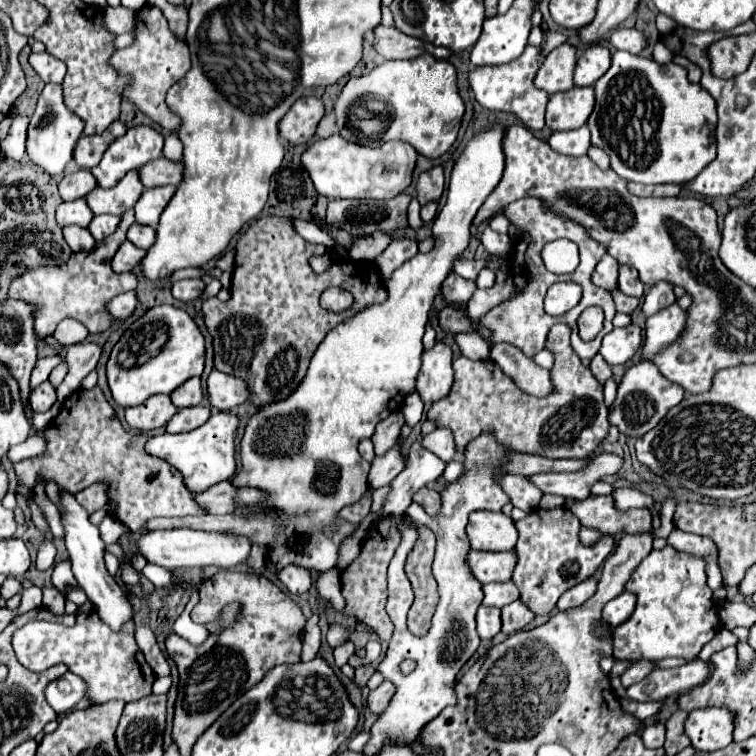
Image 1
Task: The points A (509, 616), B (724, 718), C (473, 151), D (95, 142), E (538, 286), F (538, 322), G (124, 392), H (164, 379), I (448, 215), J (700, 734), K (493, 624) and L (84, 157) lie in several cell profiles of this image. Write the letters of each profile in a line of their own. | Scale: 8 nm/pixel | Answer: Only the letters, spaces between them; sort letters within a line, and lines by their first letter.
A
B J
C I
D L
E F
G H
K

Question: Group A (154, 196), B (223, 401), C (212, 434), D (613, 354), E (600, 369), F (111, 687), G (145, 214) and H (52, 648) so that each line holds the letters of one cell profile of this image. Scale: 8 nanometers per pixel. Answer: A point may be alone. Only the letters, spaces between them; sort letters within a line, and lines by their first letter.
A G
B
C
D
E
F H

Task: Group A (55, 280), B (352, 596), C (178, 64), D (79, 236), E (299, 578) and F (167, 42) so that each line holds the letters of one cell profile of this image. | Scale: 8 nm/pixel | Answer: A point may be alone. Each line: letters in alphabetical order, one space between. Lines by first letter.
A
B
C F
D
E

